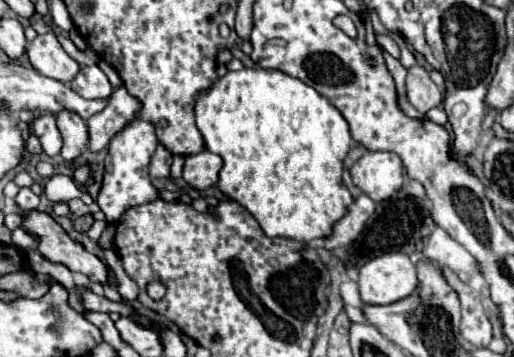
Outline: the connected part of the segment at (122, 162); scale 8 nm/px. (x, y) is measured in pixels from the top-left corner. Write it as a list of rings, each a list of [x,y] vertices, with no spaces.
[[[134,120],[130,122],[122,132],[118,132],[110,146],[108,146],[108,156],[106,156],[106,170],[104,170],[104,180],[102,180],[102,188],[98,192],[98,206],[106,216],[106,222],[114,224],[120,214],[124,214],[124,210],[132,208],[132,206],[142,206],[148,202],[154,202],[160,198],[160,192],[152,186],[150,176],[148,176],[148,164],[150,158],[154,154],[158,146],[156,134],[152,130],[152,124],[144,122],[144,120]]]

